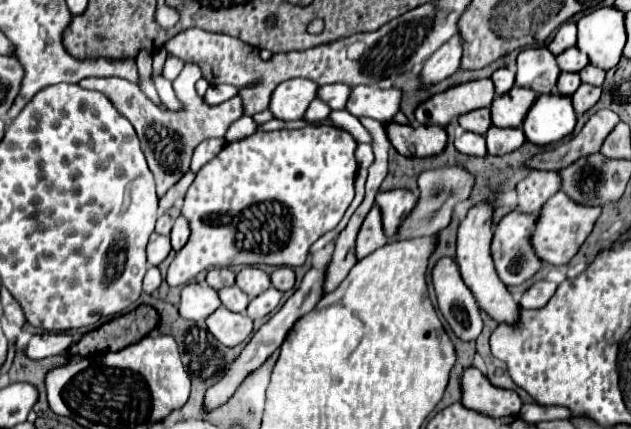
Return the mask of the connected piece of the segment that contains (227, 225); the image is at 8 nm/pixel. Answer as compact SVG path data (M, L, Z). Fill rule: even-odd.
M308 125L302 129L254 133L246 139L228 143L216 159L212 159L198 171L184 197L182 215L196 217L196 221L192 221L192 235L188 243L176 253L174 261L168 267L168 285L186 285L200 271L210 267L262 263L288 267L302 265L312 243L340 223L354 199L354 177L358 171L354 149L354 137L330 125Z

